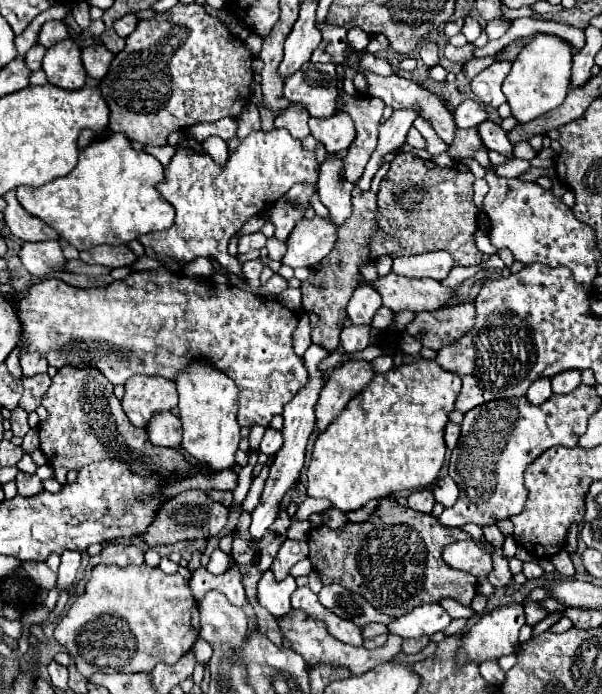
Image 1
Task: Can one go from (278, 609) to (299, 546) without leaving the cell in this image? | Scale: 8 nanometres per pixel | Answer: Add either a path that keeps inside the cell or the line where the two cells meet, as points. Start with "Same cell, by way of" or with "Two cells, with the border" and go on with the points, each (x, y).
Two cells, with the border (271, 569), (277, 580), (284, 580), (287, 576), (290, 575)

